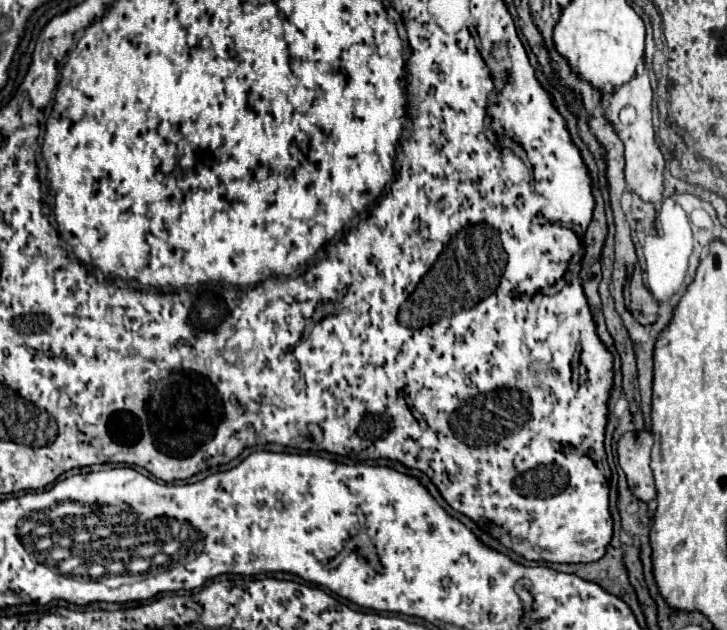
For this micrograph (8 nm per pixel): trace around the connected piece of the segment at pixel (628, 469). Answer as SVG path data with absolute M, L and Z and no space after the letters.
M646 430L628 432L618 442L618 462L628 478L628 486L632 494L644 502L656 498L650 468L650 448L652 448L652 434Z

